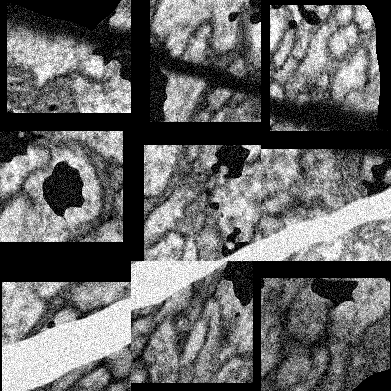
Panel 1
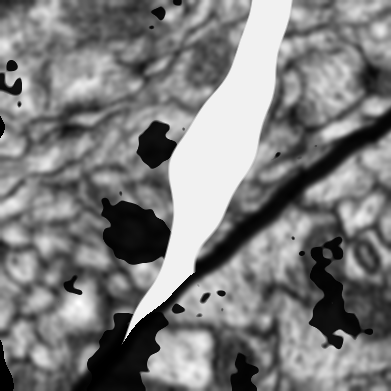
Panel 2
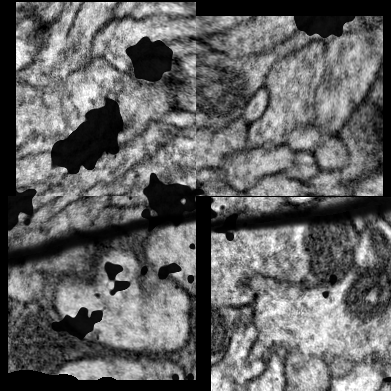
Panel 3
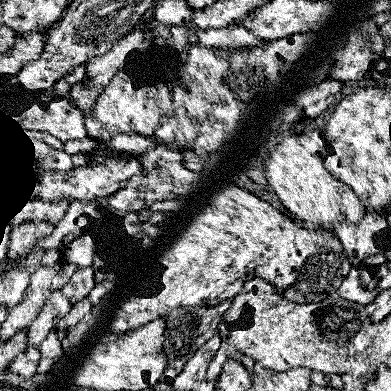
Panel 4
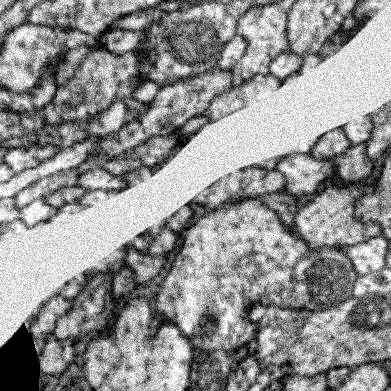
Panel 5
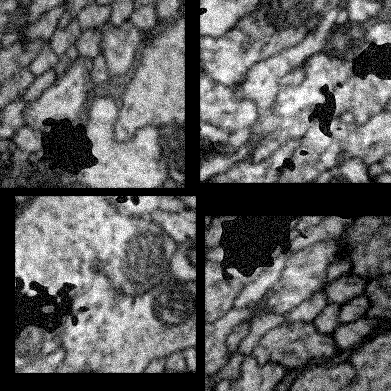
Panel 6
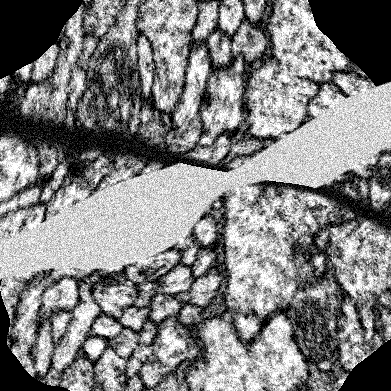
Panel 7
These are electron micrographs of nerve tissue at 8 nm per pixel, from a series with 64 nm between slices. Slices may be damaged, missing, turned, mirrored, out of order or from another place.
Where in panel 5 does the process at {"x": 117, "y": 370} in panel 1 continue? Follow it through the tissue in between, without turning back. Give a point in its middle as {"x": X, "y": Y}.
{"x": 333, "y": 143}

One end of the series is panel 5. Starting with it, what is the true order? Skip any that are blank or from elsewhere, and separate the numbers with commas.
5, 3, 7, 2, 4, 6, 1

